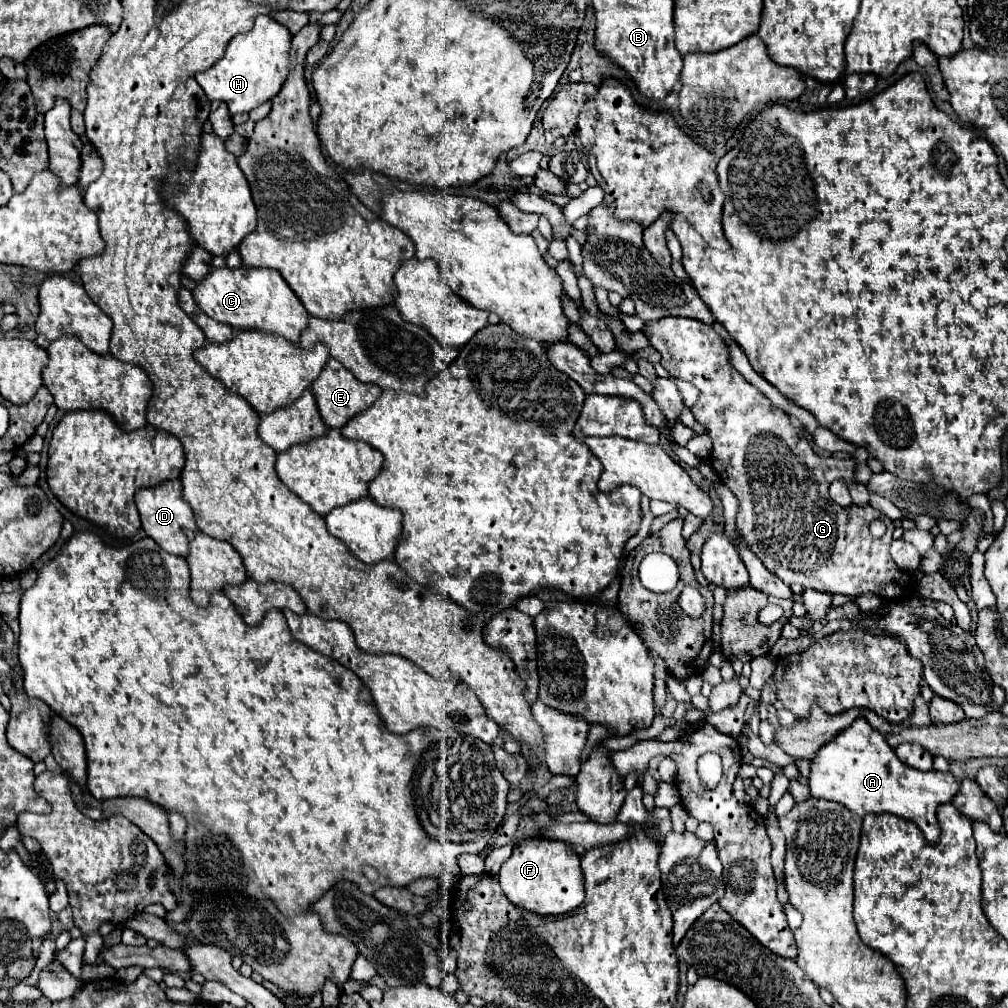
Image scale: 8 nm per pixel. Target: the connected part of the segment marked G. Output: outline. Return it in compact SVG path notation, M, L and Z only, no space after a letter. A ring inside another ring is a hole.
M666 317L660 321L648 321L644 333L650 337L650 345L660 351L662 367L674 379L690 381L700 389L698 401L690 409L696 421L706 429L712 439L710 463L720 475L722 483L740 501L736 529L746 539L754 555L762 559L762 565L782 579L786 585L798 583L804 589L842 593L850 599L870 591L880 597L906 601L914 591L916 583L912 575L900 571L890 557L890 541L894 525L888 517L866 507L840 507L828 495L828 487L836 479L852 479L856 463L846 459L824 459L812 451L808 441L802 437L800 427L796 427L790 417L774 407L754 385L750 385L728 361L728 349L724 341L714 333L714 329L702 321L684 317ZM882 519L886 523L886 533L876 539L870 535L870 523Z

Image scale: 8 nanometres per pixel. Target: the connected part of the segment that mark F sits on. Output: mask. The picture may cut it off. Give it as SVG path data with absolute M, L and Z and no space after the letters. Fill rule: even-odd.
M526 837L514 847L512 857L502 863L498 873L504 895L518 907L534 911L538 915L562 915L584 901L584 875L580 869L580 857L570 845L562 841Z

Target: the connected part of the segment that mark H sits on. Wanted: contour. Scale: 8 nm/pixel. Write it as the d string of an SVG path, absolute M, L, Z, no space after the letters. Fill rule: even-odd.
M258 15L254 27L248 33L236 35L228 43L224 57L208 71L198 73L196 81L210 101L224 101L232 115L248 113L280 93L286 71L290 71L290 45L292 33L284 25L276 23L270 15Z

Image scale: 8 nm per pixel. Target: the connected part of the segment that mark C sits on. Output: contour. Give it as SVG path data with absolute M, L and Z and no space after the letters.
M212 269L204 281L196 283L192 295L208 317L242 331L256 329L272 335L282 335L292 345L298 345L298 337L308 325L310 317L294 291L274 269Z

